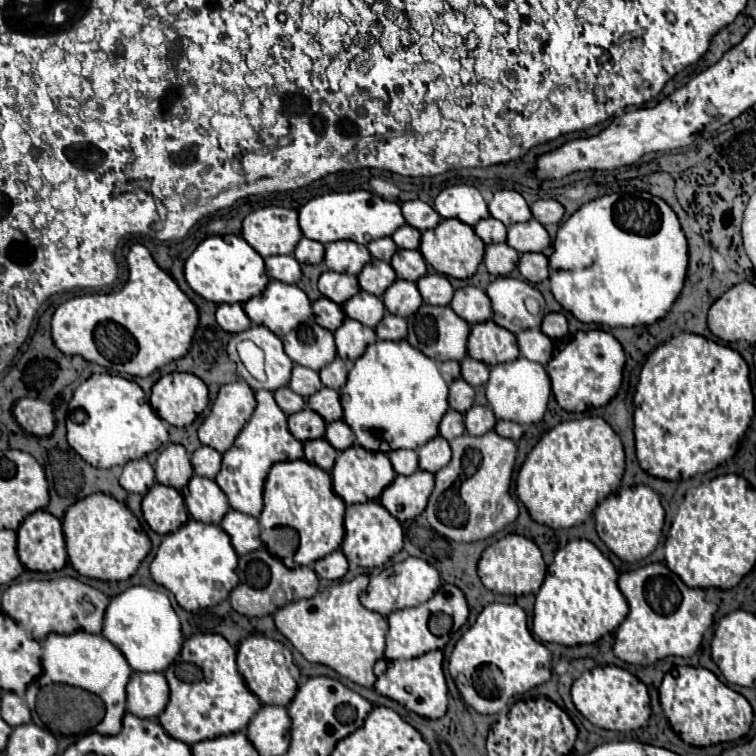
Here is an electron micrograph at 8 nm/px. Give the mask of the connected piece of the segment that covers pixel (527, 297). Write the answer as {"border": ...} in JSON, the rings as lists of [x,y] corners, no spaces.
{"border":[[[496,277],[486,295],[492,301],[492,321],[506,327],[514,335],[524,329],[540,327],[544,317],[542,304],[545,299],[528,281],[514,277]]]}

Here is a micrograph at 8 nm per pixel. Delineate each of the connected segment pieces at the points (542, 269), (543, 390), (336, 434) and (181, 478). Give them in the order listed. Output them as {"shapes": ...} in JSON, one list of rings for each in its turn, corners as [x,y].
{"shapes":[[[[524,253],[520,257],[518,269],[524,275],[524,279],[528,279],[530,283],[540,283],[550,275],[548,257],[544,253]]],[[[518,357],[510,363],[500,363],[490,369],[490,379],[486,383],[486,399],[492,405],[498,419],[516,421],[522,425],[538,423],[548,405],[550,397],[550,377],[540,363],[530,363],[526,357]]],[[[344,421],[328,423],[324,437],[338,451],[344,451],[346,447],[352,447],[354,445],[354,433],[352,433],[352,429]]],[[[168,445],[166,449],[162,449],[154,469],[156,469],[158,483],[166,483],[166,485],[170,485],[170,487],[174,487],[178,491],[194,475],[190,457],[188,457],[188,453],[186,453],[186,449],[182,445]]]]}

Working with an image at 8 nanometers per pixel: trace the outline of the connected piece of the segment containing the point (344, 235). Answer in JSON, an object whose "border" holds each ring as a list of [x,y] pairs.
{"border":[[[365,190],[335,192],[314,197],[298,210],[298,222],[304,237],[320,241],[324,245],[340,239],[350,239],[366,245],[374,239],[392,235],[398,227],[406,223],[398,203],[386,201],[376,193]]]}

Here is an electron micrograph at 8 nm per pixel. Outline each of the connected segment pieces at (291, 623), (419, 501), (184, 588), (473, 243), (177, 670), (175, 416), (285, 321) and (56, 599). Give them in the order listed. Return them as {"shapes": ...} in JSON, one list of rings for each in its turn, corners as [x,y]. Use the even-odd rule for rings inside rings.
{"shapes":[[[[358,575],[350,581],[333,582],[328,589],[318,591],[310,599],[298,599],[278,609],[274,615],[278,631],[312,663],[322,663],[338,675],[372,687],[376,681],[374,663],[384,657],[388,621],[362,607],[360,593],[368,587],[368,575]]],[[[416,471],[414,475],[398,475],[390,487],[380,497],[380,503],[398,521],[408,521],[418,517],[430,499],[434,487],[434,475],[428,471]]],[[[190,519],[178,531],[174,531],[162,539],[162,545],[150,565],[150,571],[152,571],[152,579],[158,585],[162,585],[174,593],[176,603],[182,609],[196,611],[196,609],[204,609],[204,607],[214,607],[220,601],[228,599],[230,591],[238,585],[238,555],[230,543],[230,537],[226,535],[226,531],[222,531],[222,527]]],[[[444,219],[438,227],[428,229],[422,233],[422,243],[420,243],[420,253],[424,259],[442,275],[456,277],[456,279],[466,279],[472,277],[482,263],[484,257],[484,243],[474,235],[474,229],[458,219]]],[[[200,633],[186,639],[182,653],[164,675],[170,685],[170,701],[158,721],[170,737],[188,745],[242,731],[262,707],[238,673],[236,649],[216,633]]],[[[168,373],[160,377],[150,395],[156,415],[174,427],[190,425],[208,405],[208,389],[192,373]]],[[[274,279],[262,295],[244,303],[244,311],[252,323],[268,327],[278,337],[284,337],[312,317],[312,305],[306,293],[296,285],[278,283]]],[[[60,577],[60,579],[48,579],[48,581],[22,581],[10,585],[2,595],[2,609],[6,615],[10,615],[26,633],[30,633],[34,639],[44,639],[48,633],[74,633],[74,631],[86,631],[86,633],[100,633],[104,623],[104,613],[108,607],[108,597],[90,587],[84,585],[72,577]]]]}

